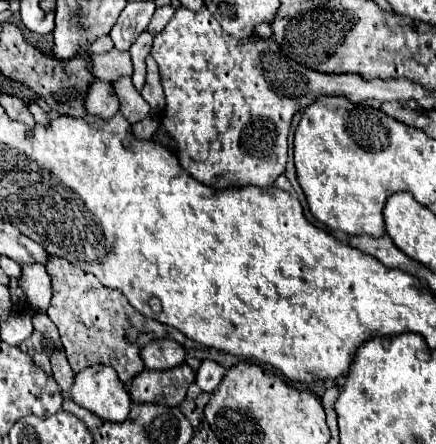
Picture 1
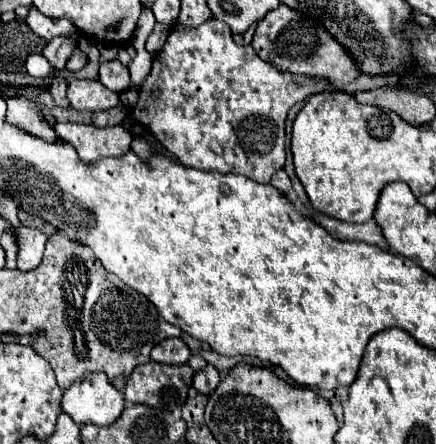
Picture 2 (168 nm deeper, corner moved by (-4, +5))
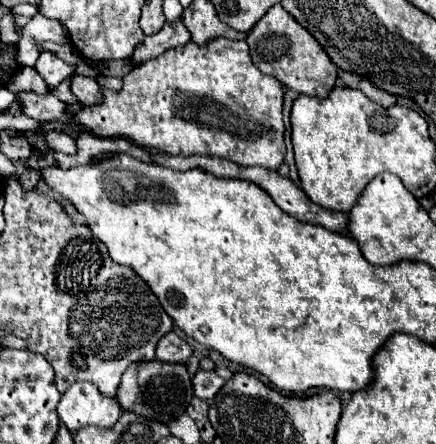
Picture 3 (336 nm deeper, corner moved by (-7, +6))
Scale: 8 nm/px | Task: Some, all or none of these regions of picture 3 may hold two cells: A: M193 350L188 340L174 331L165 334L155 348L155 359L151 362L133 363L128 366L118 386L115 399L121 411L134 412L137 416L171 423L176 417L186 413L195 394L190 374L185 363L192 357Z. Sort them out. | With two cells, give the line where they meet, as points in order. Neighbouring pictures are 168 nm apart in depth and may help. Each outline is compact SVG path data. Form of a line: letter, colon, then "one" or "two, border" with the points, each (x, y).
A: two, border (155, 359), (170, 362), (184, 363)

